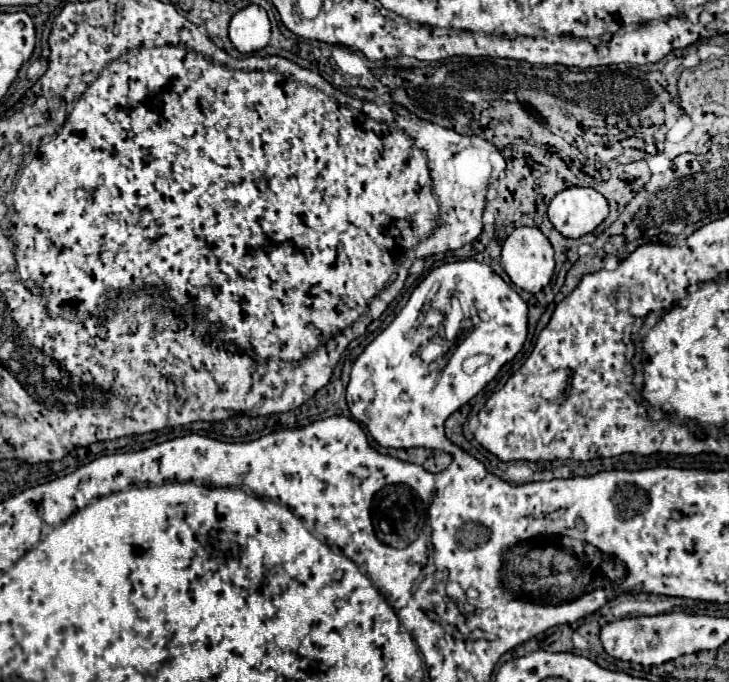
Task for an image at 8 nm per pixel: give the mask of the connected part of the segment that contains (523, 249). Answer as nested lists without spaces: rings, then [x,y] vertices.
[[[526,226],[516,228],[502,246],[502,268],[506,270],[506,274],[518,288],[522,288],[530,294],[538,294],[552,280],[554,250],[552,250],[548,238],[538,228],[526,228]]]

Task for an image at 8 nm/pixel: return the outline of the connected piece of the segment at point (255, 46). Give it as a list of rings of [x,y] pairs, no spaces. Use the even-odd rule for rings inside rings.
[[[248,4],[238,10],[228,26],[230,42],[242,54],[256,52],[270,42],[270,20],[264,8],[258,4]]]

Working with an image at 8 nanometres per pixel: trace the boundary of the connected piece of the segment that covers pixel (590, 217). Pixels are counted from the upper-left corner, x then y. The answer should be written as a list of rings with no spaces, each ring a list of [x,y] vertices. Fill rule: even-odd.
[[[566,188],[548,206],[548,218],[566,238],[580,238],[598,228],[608,216],[606,198],[594,188]]]

